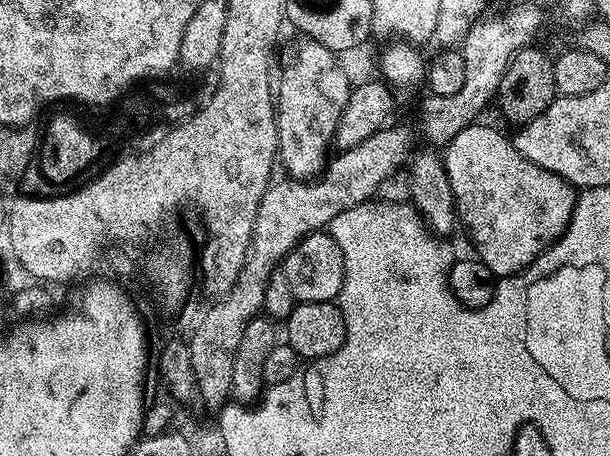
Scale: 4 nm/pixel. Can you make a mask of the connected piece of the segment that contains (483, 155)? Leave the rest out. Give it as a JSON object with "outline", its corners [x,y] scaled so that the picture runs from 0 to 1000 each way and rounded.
{"outline":[[[780,270],[762,279],[762,287],[749,287],[723,346],[741,410],[751,482],[779,535],[777,561],[792,572],[813,610],[823,612],[841,607],[874,579],[877,566],[928,507],[943,461],[946,423],[926,393],[907,384],[907,375],[893,375],[893,366],[880,366],[880,357],[861,349],[833,294],[830,300],[821,285],[792,272]]]}

